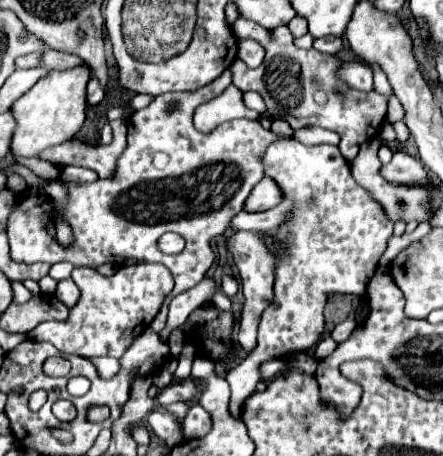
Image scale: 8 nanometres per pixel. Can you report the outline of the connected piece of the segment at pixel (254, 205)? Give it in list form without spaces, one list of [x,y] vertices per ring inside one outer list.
[[[264,177],[250,193],[246,211],[268,211],[268,209],[276,207],[282,199],[284,199],[284,193],[280,191],[280,187],[276,187],[276,183],[272,183],[272,179]]]

